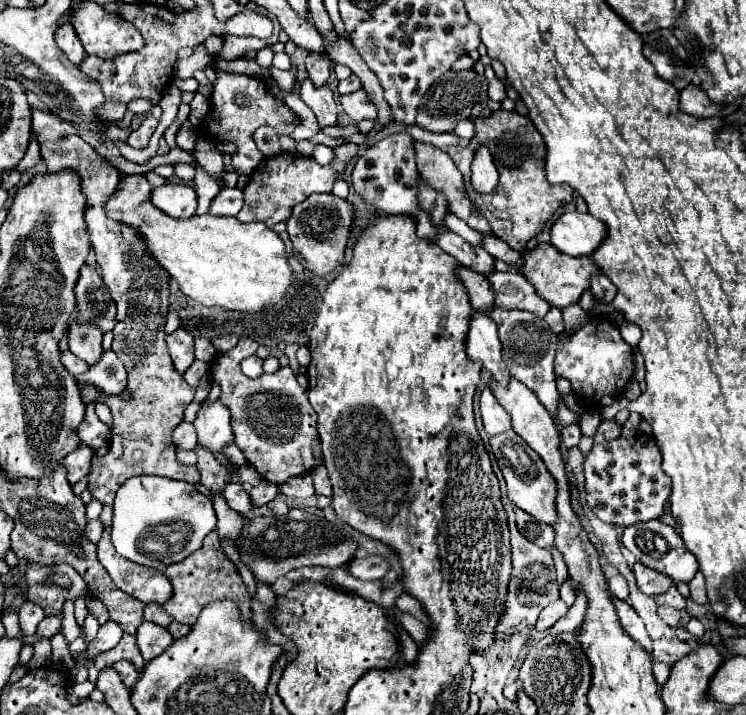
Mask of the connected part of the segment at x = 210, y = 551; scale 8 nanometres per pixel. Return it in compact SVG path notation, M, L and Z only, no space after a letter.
M216 532L208 534L208 538L204 538L204 546L200 550L196 550L196 554L190 554L182 562L168 566L164 570L164 576L172 582L172 588L174 588L170 600L164 604L164 610L168 610L168 614L172 614L172 618L182 624L192 626L198 620L198 614L206 604L210 604L214 600L222 600L222 598L232 598L236 604L240 604L244 618L252 616L248 586L242 582L236 566L226 556L226 550L222 548Z

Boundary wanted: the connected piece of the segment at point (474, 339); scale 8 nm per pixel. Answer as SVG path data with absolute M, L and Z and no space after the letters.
M472 312L468 336L466 336L466 354L472 360L482 362L482 366L498 380L500 384L508 384L510 374L500 356L500 338L498 326L486 312Z

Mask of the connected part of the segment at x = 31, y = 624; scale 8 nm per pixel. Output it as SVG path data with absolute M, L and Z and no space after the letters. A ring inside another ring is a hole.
M25 601L18 612L20 628L25 636L36 632L38 624L44 619L43 609L30 601Z

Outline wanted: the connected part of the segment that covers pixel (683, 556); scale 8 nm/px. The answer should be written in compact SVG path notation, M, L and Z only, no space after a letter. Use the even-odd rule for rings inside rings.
M660 520L636 522L632 526L626 526L624 534L622 534L622 542L642 564L646 564L652 570L658 570L662 574L668 574L674 582L690 582L694 578L694 574L698 572L698 560L696 560L696 556L690 554L690 550L686 550L684 540L676 532L676 528L672 528ZM640 530L652 530L656 534L660 534L668 542L668 552L662 554L660 558L652 558L650 554L642 552L636 546L636 534Z

